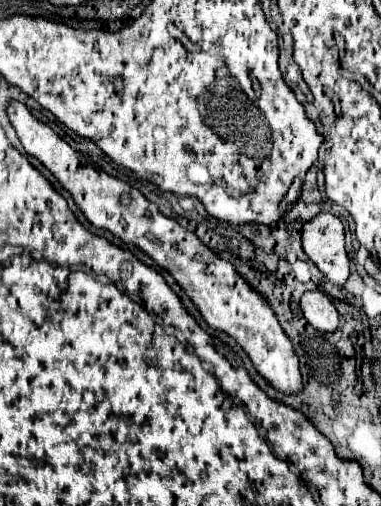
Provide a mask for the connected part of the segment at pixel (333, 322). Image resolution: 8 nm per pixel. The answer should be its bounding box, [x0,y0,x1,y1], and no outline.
[300,293,338,333]

